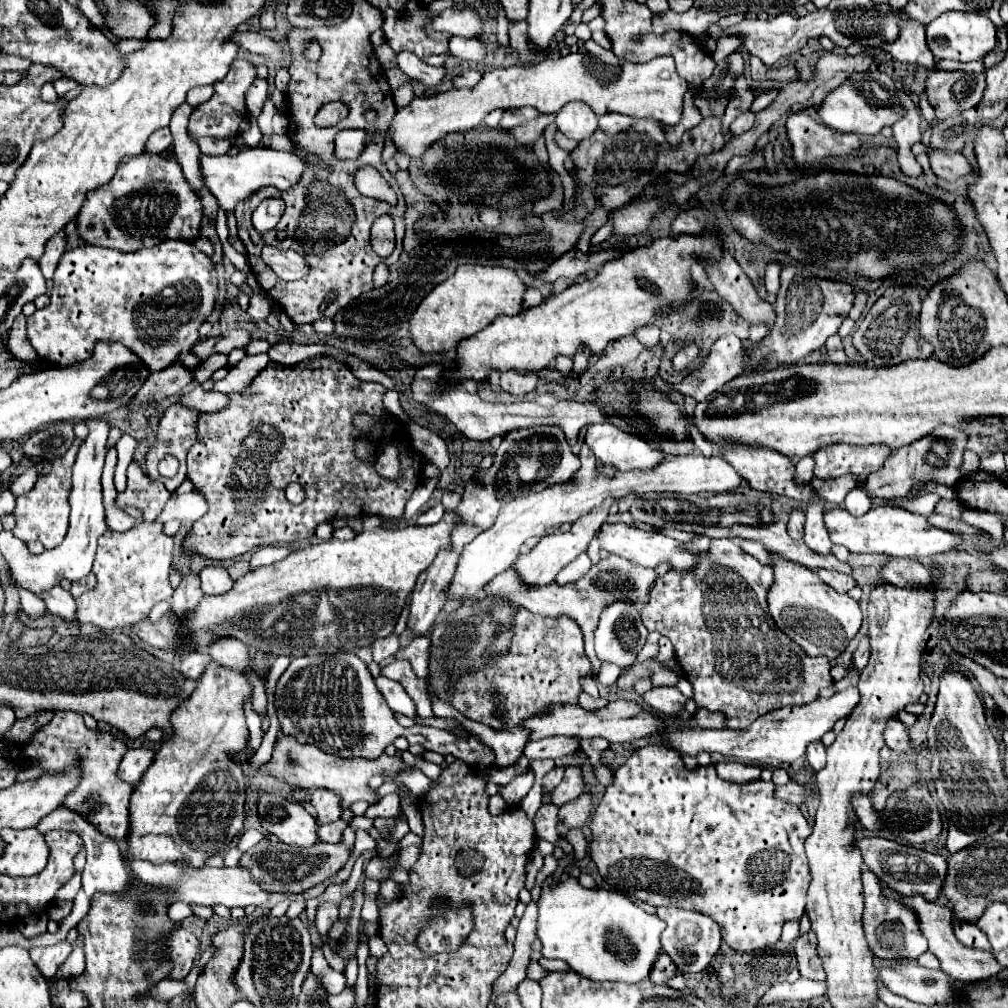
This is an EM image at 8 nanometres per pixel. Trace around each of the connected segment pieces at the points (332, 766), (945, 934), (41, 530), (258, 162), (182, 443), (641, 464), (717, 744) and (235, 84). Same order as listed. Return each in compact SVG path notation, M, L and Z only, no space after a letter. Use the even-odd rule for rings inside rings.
M279 734L279 742L273 748L273 758L267 764L261 766L261 772L277 776L277 778L285 778L289 782L289 786L303 786L303 788L309 788L309 790L315 788L315 786L329 788L329 790L333 790L335 794L341 796L343 808L349 808L353 802L359 802L359 800L365 800L369 806L375 806L379 802L377 790L373 790L369 786L371 776L395 778L399 772L405 772L409 768L411 766L397 754L395 756L381 754L379 758L373 758L373 760L355 758L355 756L353 758L343 758L343 756L337 756L337 754L323 752L315 746L299 744L293 736Z
M885 888L885 894L889 894L891 898L897 898L901 902L905 902L907 906L913 906L913 910L917 910L917 918L921 922L921 932L925 934L927 942L929 942L929 952L935 954L941 962L941 970L959 982L965 984L973 984L973 982L981 982L985 978L991 978L995 974L999 974L1003 970L1003 966L995 960L995 956L987 950L977 950L977 948L967 948L963 946L955 934L953 934L953 926L951 926L951 910L943 904L933 904L933 902L925 902L923 898L905 898L899 896L895 892L891 892L889 888Z
M80 439L74 440L63 458L53 460L51 474L39 478L31 492L17 498L17 506L15 506L15 512L13 512L17 524L13 528L13 534L19 540L23 540L23 542L39 540L47 550L53 550L63 542L63 538L67 534L67 526L69 526L67 498L69 498L69 492L71 492L71 468L73 468L73 462L76 460L81 443Z
M265 146L245 148L239 154L223 154L223 156L205 156L201 154L201 170L205 176L207 188L213 192L213 196L219 200L219 206L229 214L235 212L239 202L245 202L261 188L273 186L277 190L289 190L299 184L303 178L307 164L299 160L295 154L269 150Z
M177 402L165 412L165 416L159 422L159 434L157 440L151 444L149 454L147 454L147 470L149 470L149 478L151 480L161 480L167 490L175 490L187 474L187 466L185 466L185 456L189 452L189 448L195 444L197 440L197 412L187 410L185 406L179 406ZM167 456L175 456L179 460L179 474L175 478L163 478L157 472L157 464Z
M591 424L587 428L587 432L585 432L585 442L595 452L597 460L601 460L605 464L613 464L613 466L617 466L617 470L641 470L641 472L647 472L647 470L657 468L657 464L661 464L663 460L667 460L671 456L667 452L651 448L641 438L625 434L625 432L621 432L619 428L611 426L611 424Z
M855 686L833 694L831 698L819 698L805 706L785 706L763 714L745 730L709 730L699 726L667 726L659 732L663 746L679 752L681 756L697 758L701 752L709 754L723 754L727 760L733 762L747 762L757 764L759 768L769 768L771 764L793 762L805 754L809 742L819 740L825 732L833 728L839 718L845 718L853 712L859 702L859 692Z
M233 60L233 66L229 68L229 74L221 80L215 82L213 88L213 96L199 104L197 108L193 108L191 116L189 116L189 138L193 142L197 142L203 136L211 136L211 138L235 138L239 132L241 122L247 118L247 110L245 110L245 92L247 88L253 84L253 80L257 78L255 66L247 60Z

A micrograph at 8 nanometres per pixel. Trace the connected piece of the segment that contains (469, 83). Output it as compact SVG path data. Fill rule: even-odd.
M475 70L464 71L453 84L455 88L473 88L481 79L482 73Z

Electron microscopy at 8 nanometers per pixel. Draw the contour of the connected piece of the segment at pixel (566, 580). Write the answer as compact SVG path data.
M581 554L577 560L573 560L571 564L567 564L555 578L555 582L559 586L565 586L565 584L573 584L577 582L579 578L583 578L587 574L587 570L591 568L591 560L587 554Z

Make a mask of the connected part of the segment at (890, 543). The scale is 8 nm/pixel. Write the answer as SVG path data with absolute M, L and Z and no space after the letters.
M891 506L871 508L865 516L859 516L859 518L851 516L845 508L833 508L825 512L825 526L829 530L833 544L841 544L855 554L877 552L877 554L899 556L899 558L923 558L923 556L949 552L957 544L961 544L959 536L953 536L951 532L929 526L925 516L907 512L901 508L891 508Z

